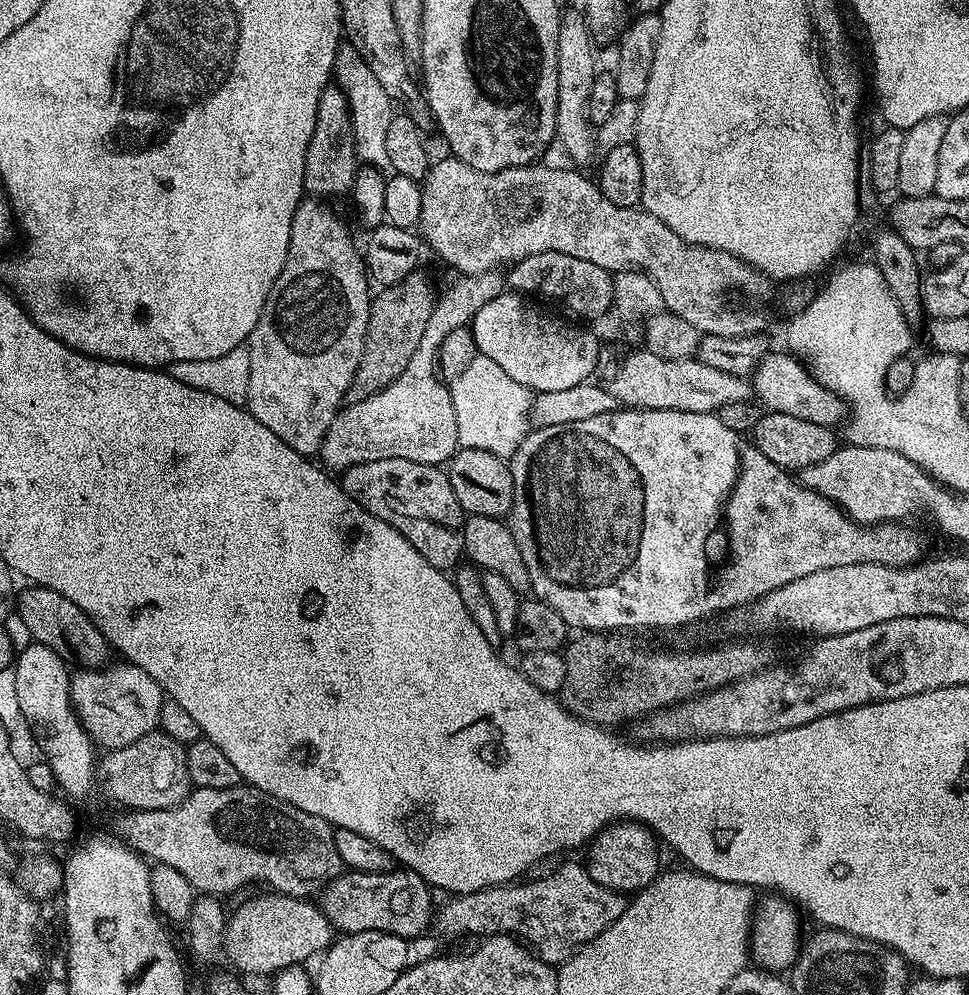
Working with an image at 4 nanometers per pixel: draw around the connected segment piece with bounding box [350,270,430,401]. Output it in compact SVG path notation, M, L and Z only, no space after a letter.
M412 271L395 284L381 287L380 293L371 297L368 306L368 333L364 335L364 349L350 387L353 401L365 400L367 396L380 392L401 373L410 354L416 349L430 311L428 284L419 274L419 271Z

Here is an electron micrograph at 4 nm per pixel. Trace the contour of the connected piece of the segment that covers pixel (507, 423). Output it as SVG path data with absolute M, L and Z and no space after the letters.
M477 354L461 373L450 380L454 402L454 422L458 426L460 448L477 448L503 458L511 457L517 444L528 435L528 412L533 411L534 396L523 388L494 358Z

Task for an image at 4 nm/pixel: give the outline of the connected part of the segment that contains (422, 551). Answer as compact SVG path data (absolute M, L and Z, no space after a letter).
M382 458L345 468L341 476L344 477L339 477L340 487L355 498L357 505L365 513L378 517L391 531L402 533L428 564L456 566L461 563L465 555L466 513L459 505L443 467L410 462L406 458Z

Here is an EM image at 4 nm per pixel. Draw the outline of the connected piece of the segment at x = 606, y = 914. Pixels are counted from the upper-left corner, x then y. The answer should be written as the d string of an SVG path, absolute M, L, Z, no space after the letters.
M583 863L568 864L561 876L548 876L545 880L536 880L533 884L525 882L513 882L499 888L483 888L477 892L466 892L453 895L444 905L439 905L434 916L434 928L437 928L444 936L476 936L475 938L487 938L490 936L503 936L511 934L526 942L545 963L559 966L576 952L584 944L592 943L592 940L602 930L606 930L624 912L626 903L621 893L610 890L594 878L590 878L587 867Z

